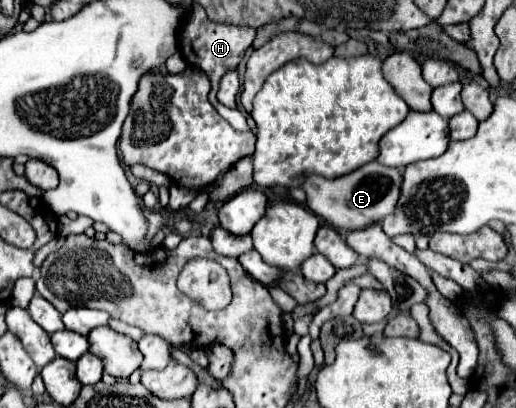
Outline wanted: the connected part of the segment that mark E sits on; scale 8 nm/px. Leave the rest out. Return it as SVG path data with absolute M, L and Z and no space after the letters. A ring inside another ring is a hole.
M373 160L341 178L329 180L323 176L309 176L303 184L303 190L307 194L307 206L327 224L341 230L359 230L377 224L385 216L395 212L401 194L401 180L403 174L399 168L383 166L377 160Z

